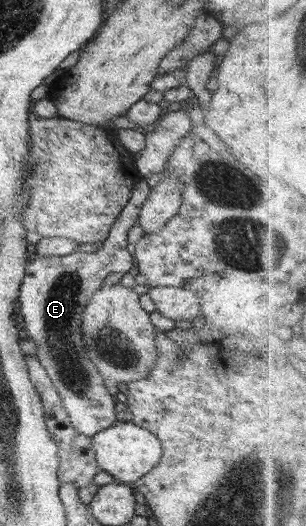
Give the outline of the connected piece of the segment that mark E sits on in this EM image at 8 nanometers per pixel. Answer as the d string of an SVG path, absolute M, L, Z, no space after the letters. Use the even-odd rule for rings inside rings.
M140 177L133 183L131 196L125 208L121 210L120 215L115 220L115 224L111 228L109 237L101 242L96 252L74 252L67 256L56 257L35 257L31 260L25 270L25 276L21 278L21 286L19 286L19 294L17 294L17 304L23 316L23 333L25 338L29 338L37 345L37 354L35 357L45 367L49 378L55 385L57 392L61 395L63 406L69 415L71 424L77 432L85 434L92 438L97 432L107 430L113 426L118 420L114 411L116 400L107 390L107 383L99 375L97 367L85 348L85 340L81 334L81 319L83 309L87 306L89 299L103 286L103 280L113 272L126 273L133 266L131 258L132 250L128 244L127 232L137 224L137 217L141 210L141 205L149 196L150 186L145 177Z

